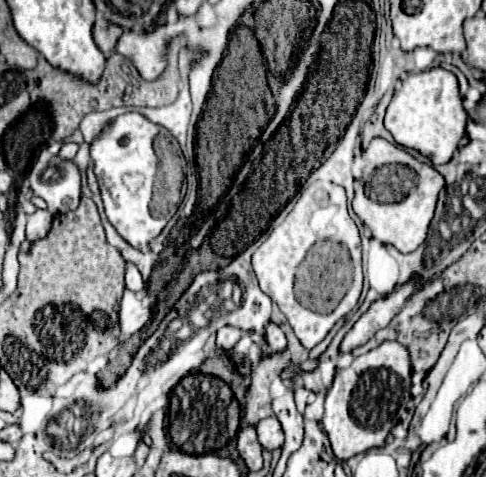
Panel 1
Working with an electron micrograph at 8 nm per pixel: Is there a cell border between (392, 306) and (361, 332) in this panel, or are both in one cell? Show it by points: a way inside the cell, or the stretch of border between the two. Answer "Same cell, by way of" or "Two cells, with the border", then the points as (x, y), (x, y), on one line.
Same cell, by way of (373, 314)

